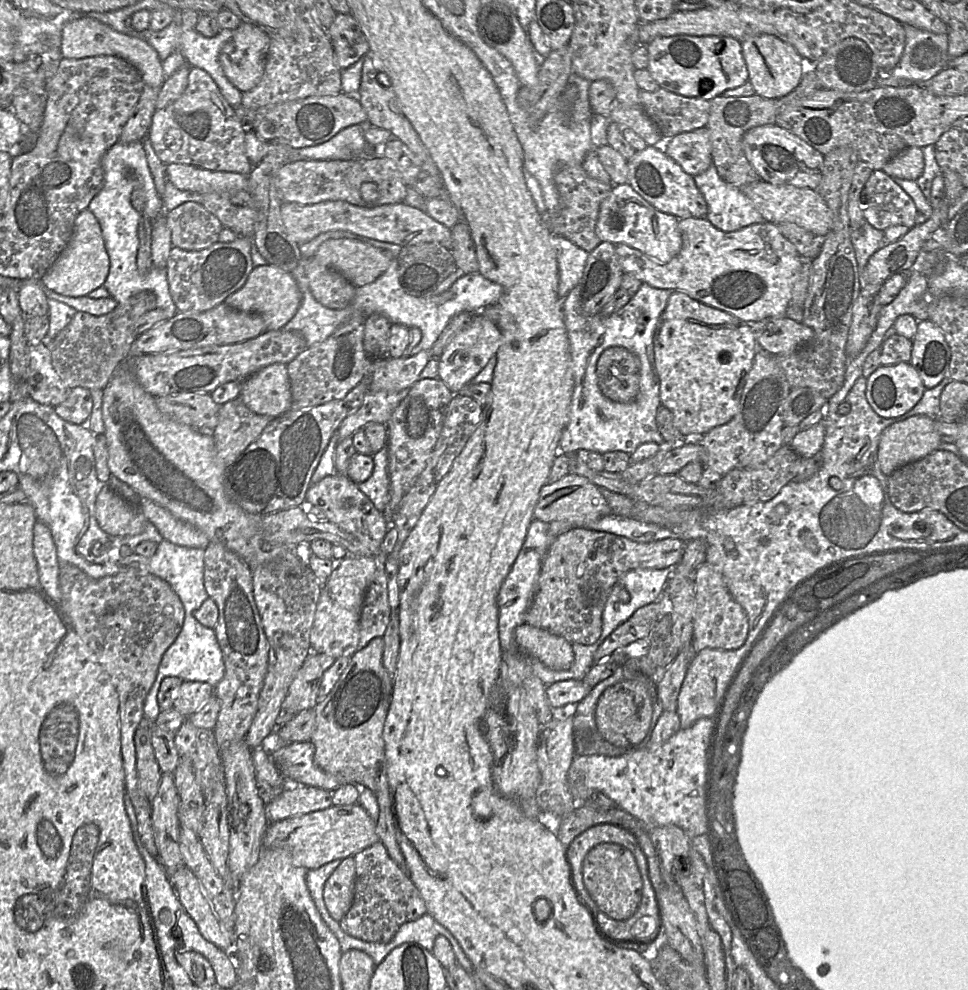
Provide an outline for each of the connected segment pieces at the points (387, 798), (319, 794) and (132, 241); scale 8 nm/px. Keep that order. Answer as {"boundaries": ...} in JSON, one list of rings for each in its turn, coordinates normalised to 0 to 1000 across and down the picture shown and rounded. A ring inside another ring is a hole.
{"boundaries":[[[[386,644],[380,652],[368,658],[341,700],[325,714],[326,732],[320,748],[324,752],[324,770],[334,779],[354,786],[357,792],[373,796],[380,796],[387,802],[392,812],[392,826],[389,829],[389,842],[397,853],[403,867],[419,881],[418,867],[409,846],[407,825],[404,812],[403,796],[400,785],[400,770],[398,764],[398,751],[396,738],[398,726],[404,711],[406,697],[405,684],[395,670],[397,657],[396,644]]],[[[295,789],[295,796],[274,813],[278,831],[336,818],[343,814],[343,800],[327,795],[305,793]]],[[[124,142],[121,143],[108,155],[105,162],[105,169],[107,173],[107,185],[105,191],[94,202],[90,211],[92,211],[102,223],[110,254],[114,263],[113,275],[106,289],[114,296],[114,299],[122,306],[128,306],[136,299],[146,295],[156,295],[161,300],[162,311],[170,312],[176,309],[181,309],[176,297],[170,271],[158,269],[151,278],[147,278],[143,274],[142,256],[144,251],[143,227],[145,223],[145,215],[140,213],[135,206],[135,196],[139,192],[147,193],[149,197],[149,217],[151,217],[156,222],[156,234],[158,225],[165,219],[171,219],[170,215],[192,204],[207,205],[207,198],[195,193],[185,192],[175,182],[173,182],[169,195],[165,199],[155,174],[151,156],[148,149],[148,143],[146,142],[135,144],[128,144]]]]}

